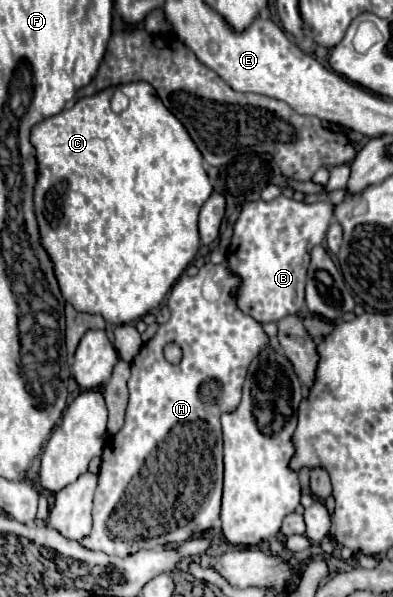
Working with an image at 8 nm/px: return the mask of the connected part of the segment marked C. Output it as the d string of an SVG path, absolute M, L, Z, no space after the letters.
M138 81L138 83L126 83L120 87L124 95L128 95L130 105L122 113L112 113L110 109L110 97L112 89L104 89L92 97L84 97L76 101L76 105L68 111L62 111L54 117L44 119L32 129L30 141L36 149L36 161L38 161L38 179L34 185L34 213L40 229L40 243L48 257L54 263L54 275L58 279L62 297L80 313L92 313L92 315L102 315L104 321L114 323L114 325L126 325L132 321L138 321L142 315L148 311L156 309L172 285L178 281L182 271L188 267L188 263L194 259L198 247L200 247L200 237L198 237L198 213L200 207L206 203L206 199L212 195L212 185L208 181L208 175L202 167L202 153L196 149L194 141L190 139L188 131L180 121L162 105L162 101L156 97L156 91L152 85Z

